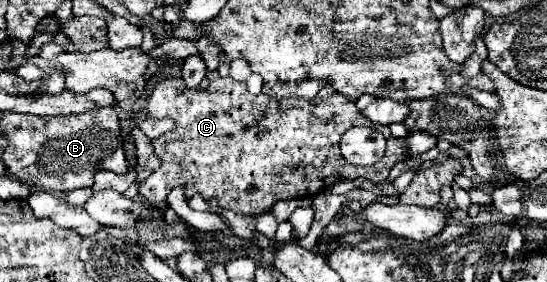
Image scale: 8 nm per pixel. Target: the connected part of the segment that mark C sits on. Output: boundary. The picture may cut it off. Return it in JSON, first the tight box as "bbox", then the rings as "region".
{"bbox":[139,77,407,213],"region":[[[219,77],[207,89],[185,89],[183,79],[163,79],[155,85],[153,93],[149,95],[149,117],[165,119],[171,117],[175,121],[175,129],[163,133],[161,137],[153,139],[155,153],[161,157],[161,167],[151,173],[147,181],[141,183],[139,195],[151,205],[165,209],[167,207],[167,193],[181,185],[185,187],[185,195],[191,197],[193,193],[201,193],[207,197],[217,197],[223,209],[231,209],[235,213],[265,213],[273,207],[279,199],[293,199],[293,197],[313,197],[323,189],[329,189],[333,183],[343,179],[357,179],[365,177],[373,183],[385,181],[389,171],[395,163],[407,157],[407,139],[393,139],[389,137],[389,145],[385,149],[383,159],[371,167],[357,167],[351,165],[339,151],[341,135],[355,125],[365,125],[377,129],[363,113],[355,107],[353,101],[345,99],[343,95],[335,93],[331,85],[323,87],[319,97],[313,101],[303,99],[269,99],[267,95],[251,95],[243,83],[233,81],[231,77]]]}

